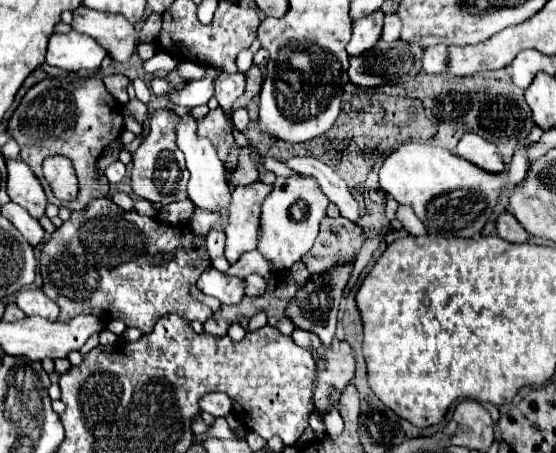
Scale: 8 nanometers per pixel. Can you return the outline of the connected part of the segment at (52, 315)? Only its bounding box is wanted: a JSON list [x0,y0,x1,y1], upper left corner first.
[16,288,58,320]

